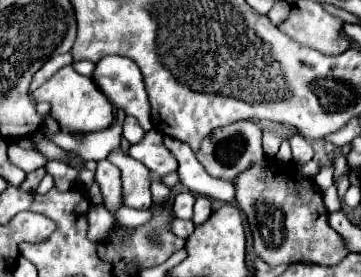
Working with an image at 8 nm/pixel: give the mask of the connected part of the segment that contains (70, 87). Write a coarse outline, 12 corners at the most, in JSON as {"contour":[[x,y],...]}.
{"contour":[[62,67],[32,93],[48,101],[64,133],[114,123],[114,107],[84,77]]}

